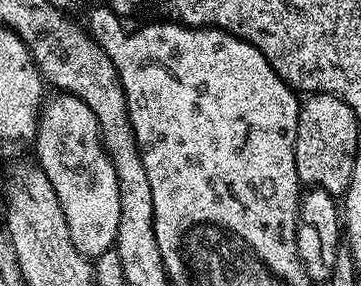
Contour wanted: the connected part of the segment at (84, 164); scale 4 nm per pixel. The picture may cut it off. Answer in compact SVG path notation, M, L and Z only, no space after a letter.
M56 94L51 100L52 97L41 107L40 120L36 123L35 159L46 174L46 178L50 178L50 186L54 186L58 202L62 202L62 214L66 214L66 226L70 226L70 238L74 238L74 246L78 246L82 255L94 258L107 248L113 247L116 242L120 213L116 170L107 149L104 148L98 118L94 118L94 110L90 110L86 102L71 94Z

